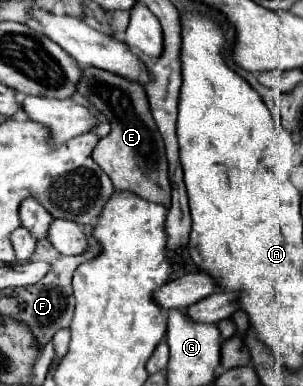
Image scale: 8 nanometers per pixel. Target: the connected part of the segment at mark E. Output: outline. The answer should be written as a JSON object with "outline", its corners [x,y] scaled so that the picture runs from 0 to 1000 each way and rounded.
{"outline":[[[274,176],[254,212],[254,238],[274,244],[366,321],[366,342],[340,352],[307,383],[307,415],[360,451],[366,472],[393,492],[432,492],[479,518],[564,528],[564,482],[551,461],[551,415],[538,394],[538,358],[512,332],[498,280],[465,218],[446,218],[373,187],[333,176]]]}

